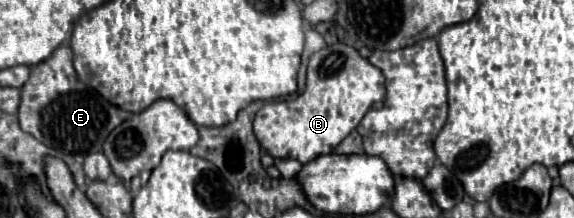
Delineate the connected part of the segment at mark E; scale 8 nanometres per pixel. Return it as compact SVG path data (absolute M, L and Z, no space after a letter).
M66 44L58 46L48 60L32 66L30 78L22 86L20 92L22 92L22 102L20 102L20 108L18 108L18 118L20 118L22 130L32 134L36 140L40 140L42 144L56 150L62 156L74 156L76 154L76 156L84 158L86 154L102 152L102 144L104 144L106 136L128 118L126 110L110 104L96 90L92 90L90 86L86 86L84 82L78 80L76 70L72 66L72 50Z

